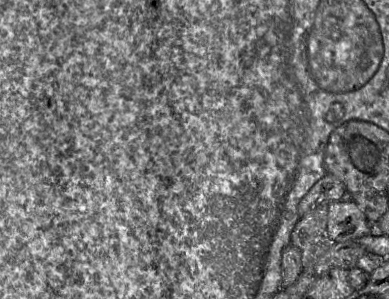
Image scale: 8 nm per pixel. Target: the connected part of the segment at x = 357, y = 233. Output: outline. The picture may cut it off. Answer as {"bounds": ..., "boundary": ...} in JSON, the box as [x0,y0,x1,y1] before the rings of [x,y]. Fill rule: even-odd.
{"bounds":[325,201,370,243],"boundary":[[[334,201],[325,204],[328,209],[327,231],[335,243],[354,241],[370,234],[369,222],[353,201]]]}

